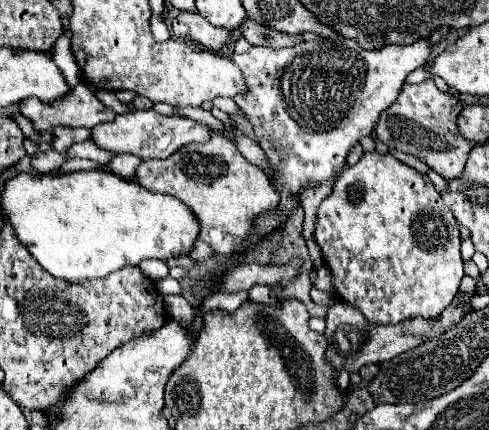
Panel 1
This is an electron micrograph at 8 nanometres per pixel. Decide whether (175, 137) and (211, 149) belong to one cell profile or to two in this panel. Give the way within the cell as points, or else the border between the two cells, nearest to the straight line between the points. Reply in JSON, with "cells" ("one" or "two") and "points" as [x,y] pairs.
{"cells":"two","points":[[143,161],[153,159],[166,160],[166,158],[173,156],[186,144],[204,143],[206,140],[209,140],[213,131]]}

